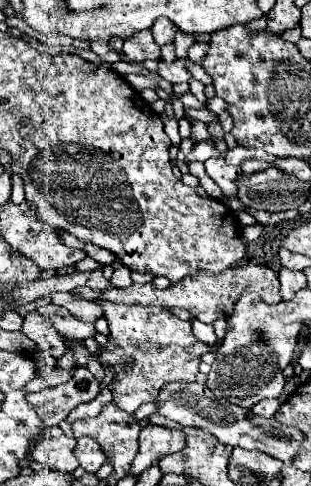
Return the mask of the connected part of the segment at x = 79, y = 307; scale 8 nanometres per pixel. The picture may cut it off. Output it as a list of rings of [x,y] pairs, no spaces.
[[[73,291],[71,293],[49,293],[45,299],[59,307],[65,307],[71,315],[87,323],[95,323],[103,315],[101,307],[97,305],[97,299],[85,299]]]

